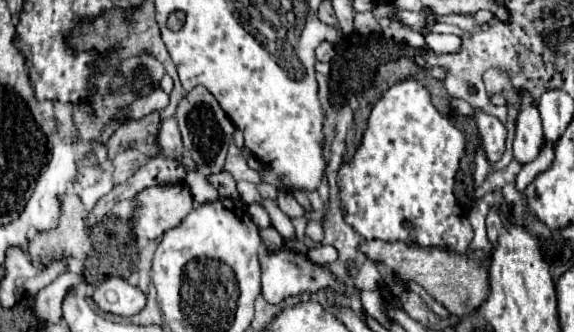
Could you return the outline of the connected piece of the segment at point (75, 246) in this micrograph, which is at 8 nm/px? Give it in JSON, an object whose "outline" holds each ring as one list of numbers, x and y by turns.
{"outline":[[64,195,60,225,52,231,38,233,28,247,30,257,44,267,58,259,86,259,90,251,86,209,76,195]]}

